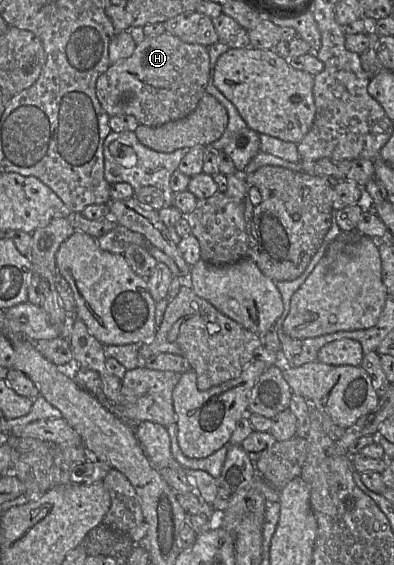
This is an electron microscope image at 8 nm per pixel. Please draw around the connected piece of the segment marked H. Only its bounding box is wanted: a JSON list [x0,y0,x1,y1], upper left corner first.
[96,33,210,127]

